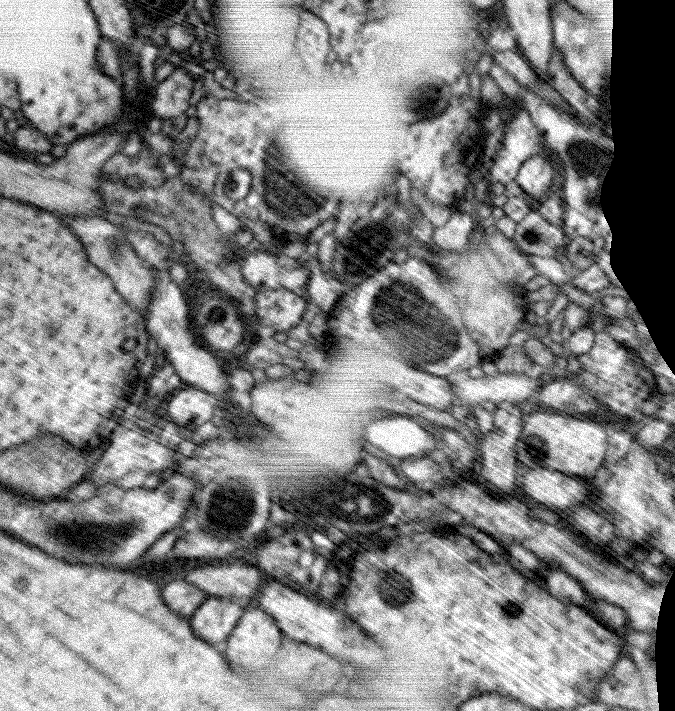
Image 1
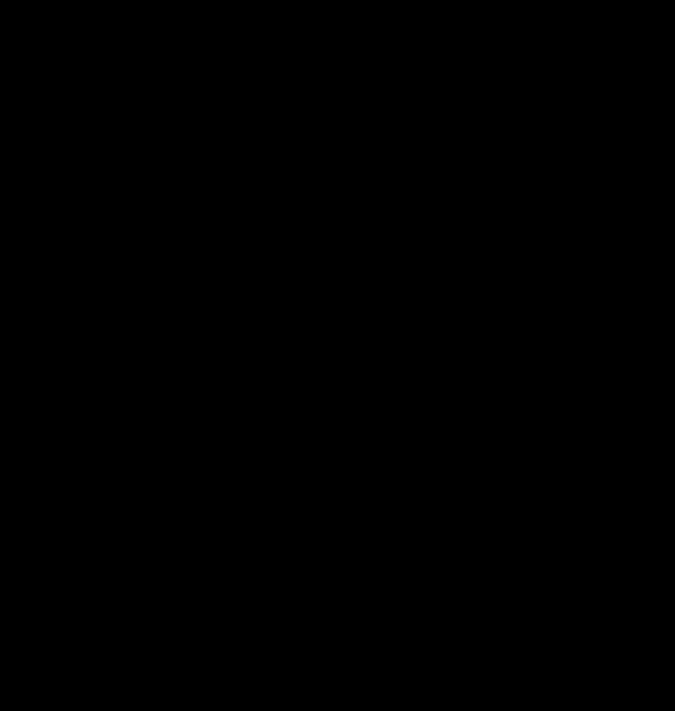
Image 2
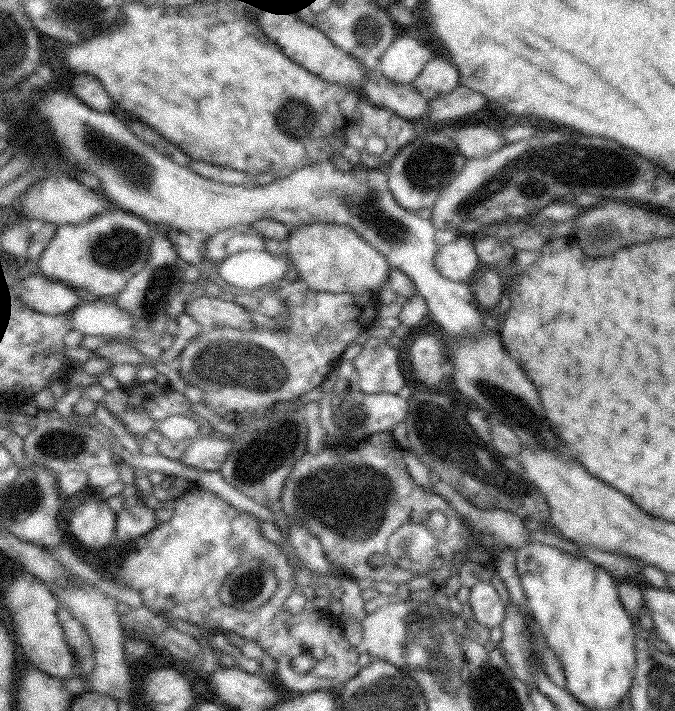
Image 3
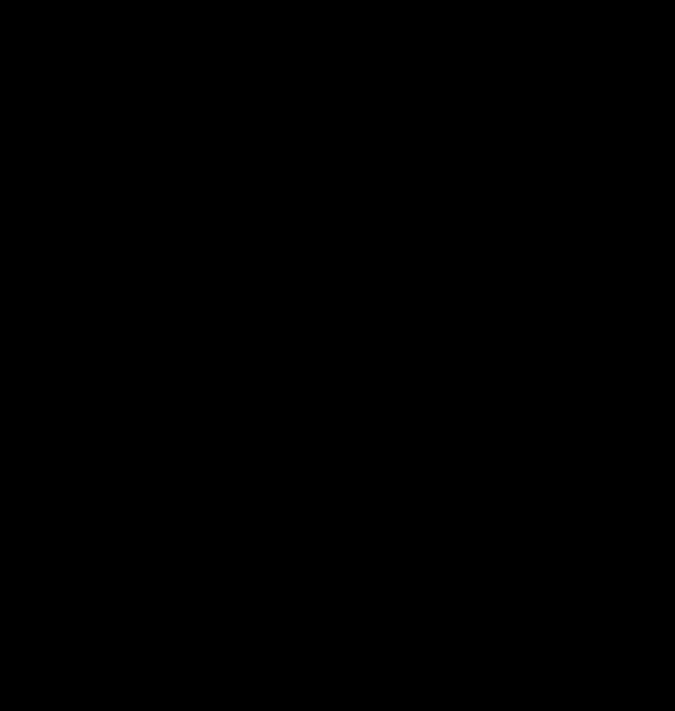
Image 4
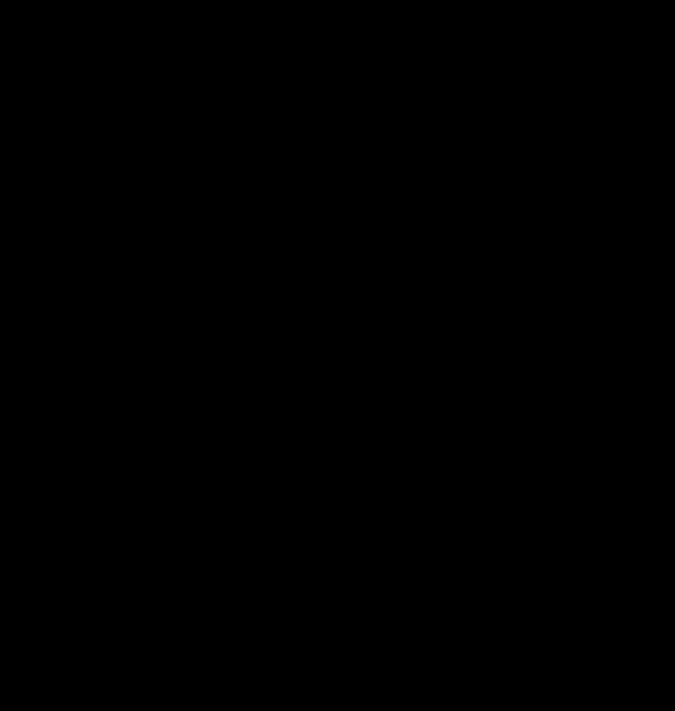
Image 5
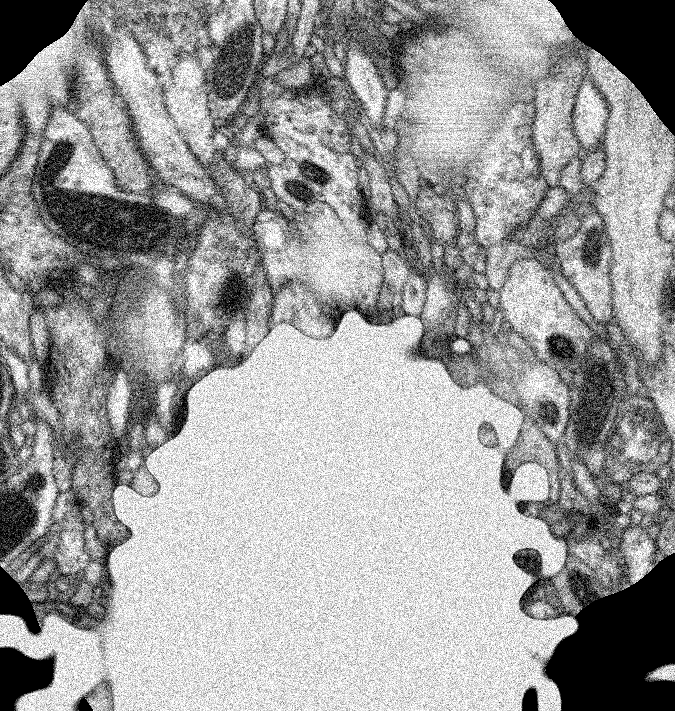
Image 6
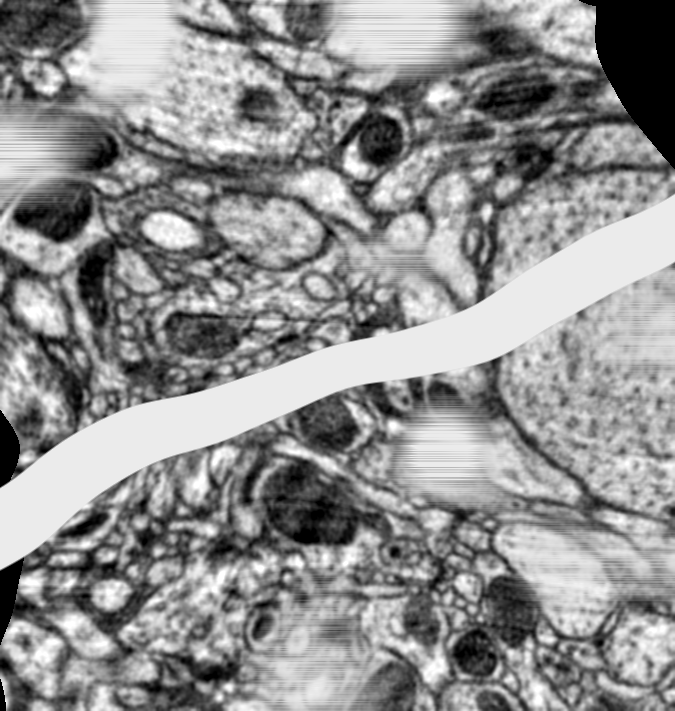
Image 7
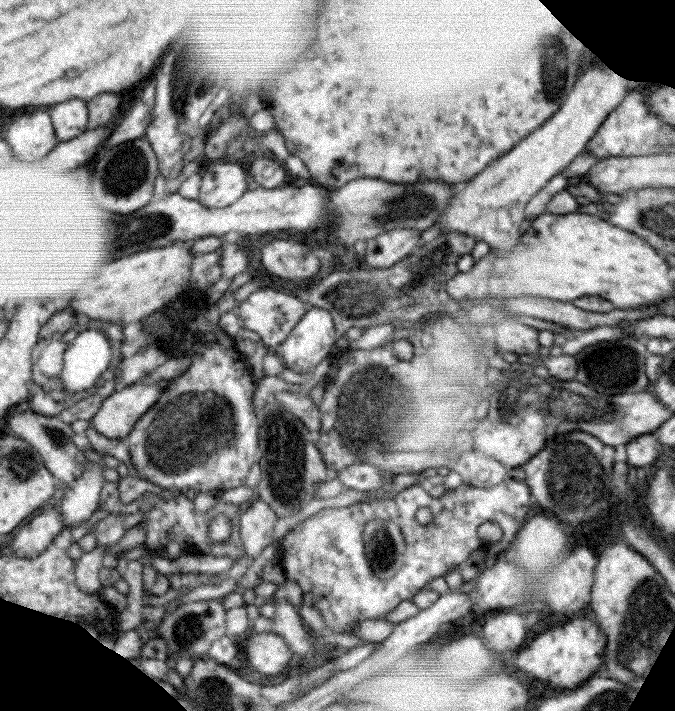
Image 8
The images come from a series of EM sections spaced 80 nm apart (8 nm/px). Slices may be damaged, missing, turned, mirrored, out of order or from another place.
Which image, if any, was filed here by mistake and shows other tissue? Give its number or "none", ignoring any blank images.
6

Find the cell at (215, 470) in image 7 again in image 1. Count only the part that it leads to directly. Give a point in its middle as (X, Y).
(454, 235)

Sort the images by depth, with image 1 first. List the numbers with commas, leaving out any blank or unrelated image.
1, 8, 3, 7

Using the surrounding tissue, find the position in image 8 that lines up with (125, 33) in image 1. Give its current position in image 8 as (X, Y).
(600, 328)

